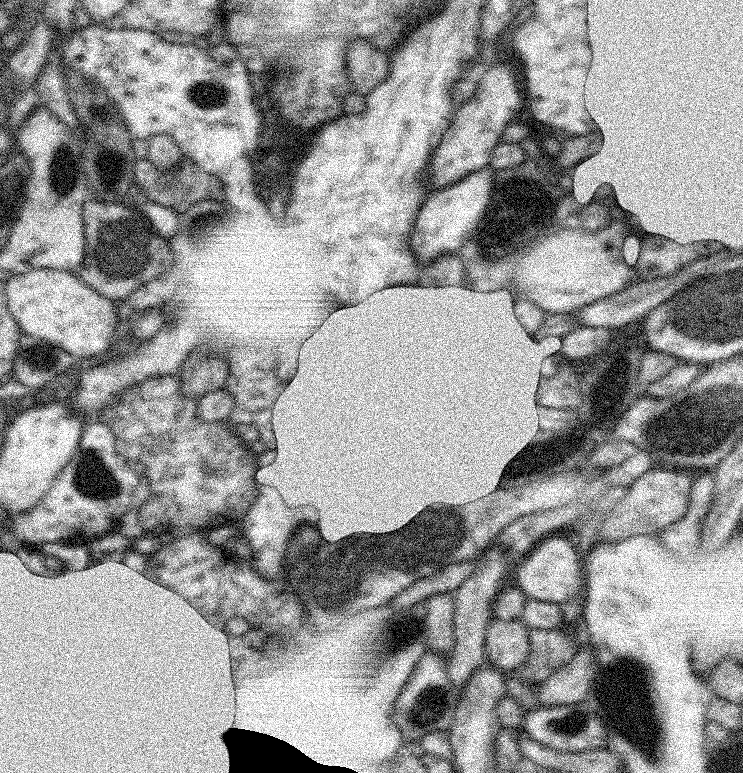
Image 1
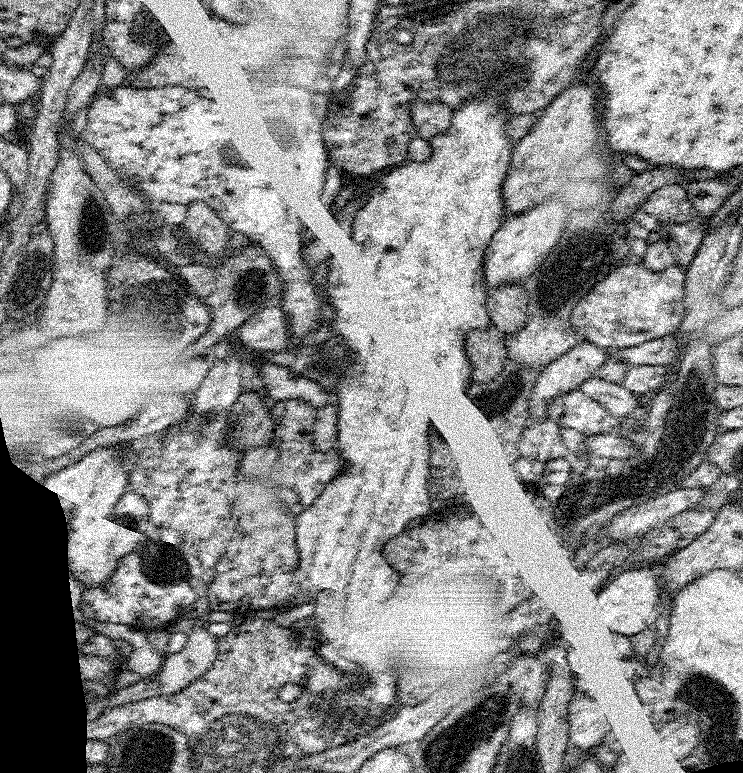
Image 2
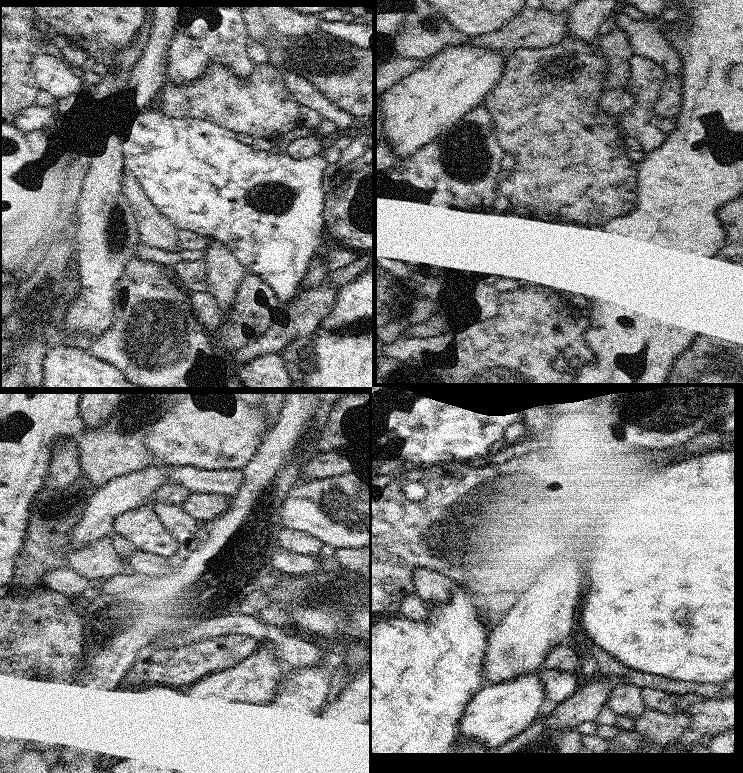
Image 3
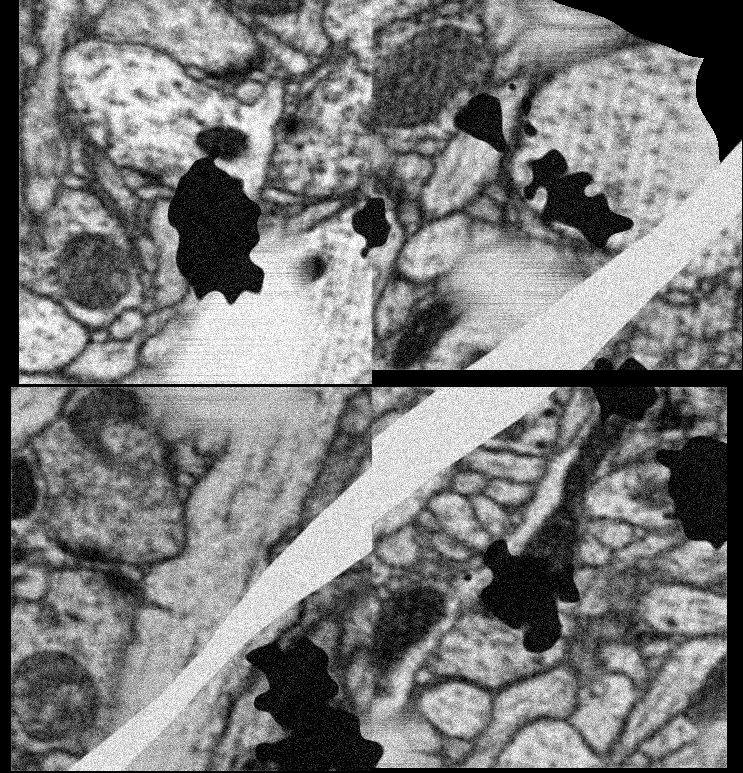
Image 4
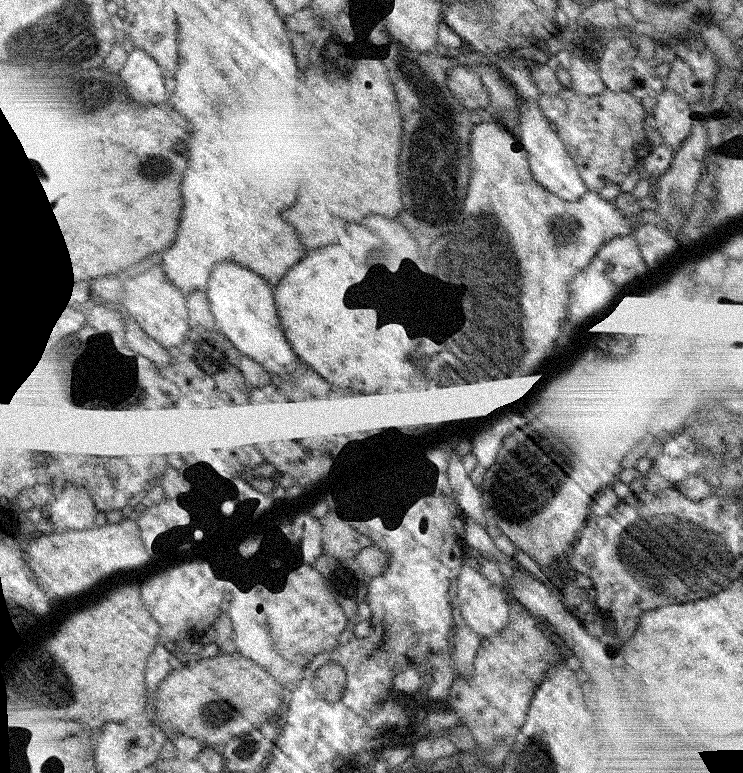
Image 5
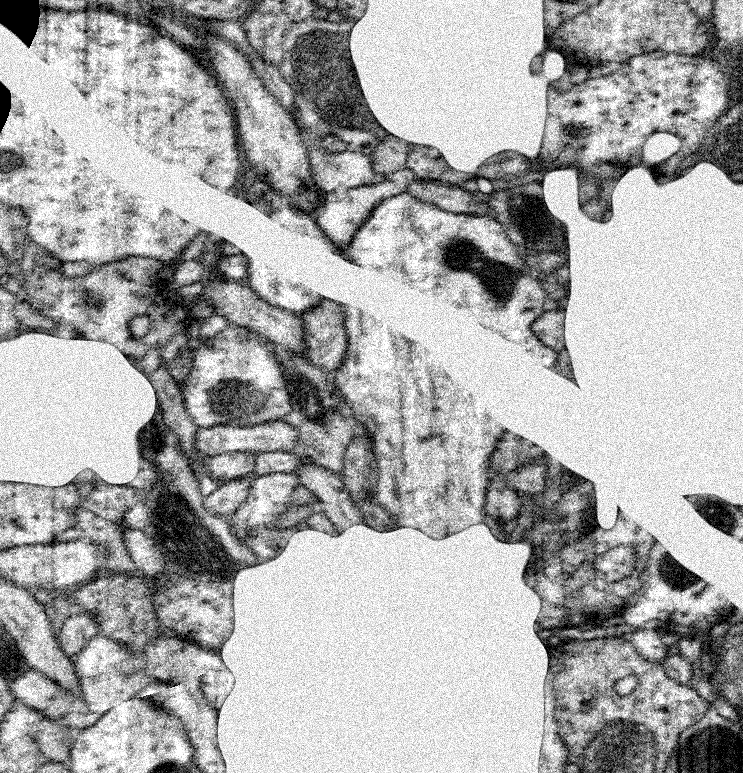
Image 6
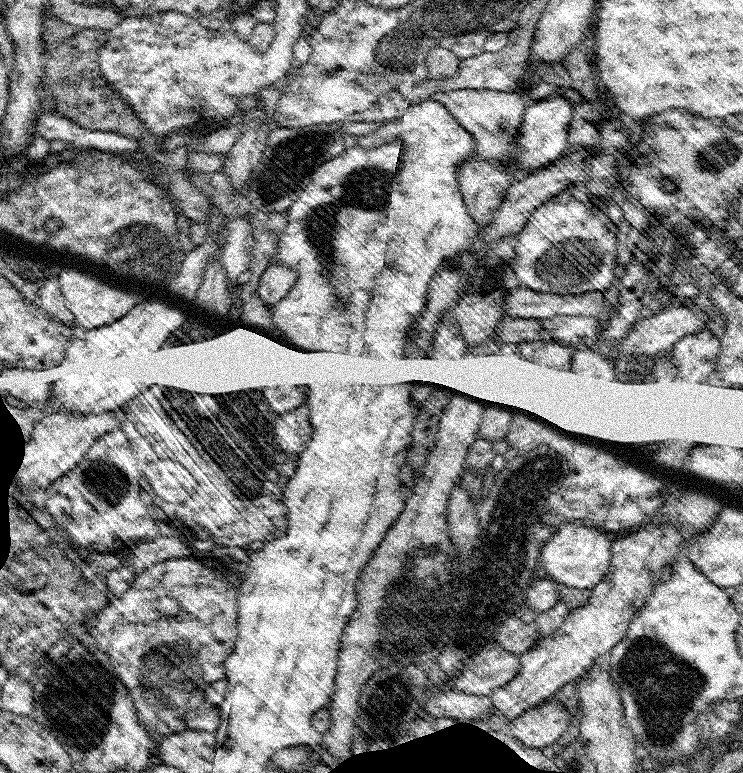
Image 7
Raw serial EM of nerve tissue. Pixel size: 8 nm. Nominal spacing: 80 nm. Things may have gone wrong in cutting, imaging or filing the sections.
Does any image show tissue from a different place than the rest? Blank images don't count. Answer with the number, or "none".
5

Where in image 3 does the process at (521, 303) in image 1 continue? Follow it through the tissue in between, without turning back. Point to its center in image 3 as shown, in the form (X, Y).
(124, 494)

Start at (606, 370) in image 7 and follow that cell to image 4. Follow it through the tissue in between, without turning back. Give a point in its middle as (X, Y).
(495, 518)

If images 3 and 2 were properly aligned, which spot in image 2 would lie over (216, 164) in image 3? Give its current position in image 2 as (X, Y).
(185, 126)

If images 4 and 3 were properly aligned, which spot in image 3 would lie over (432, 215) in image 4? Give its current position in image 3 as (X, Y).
(509, 667)

